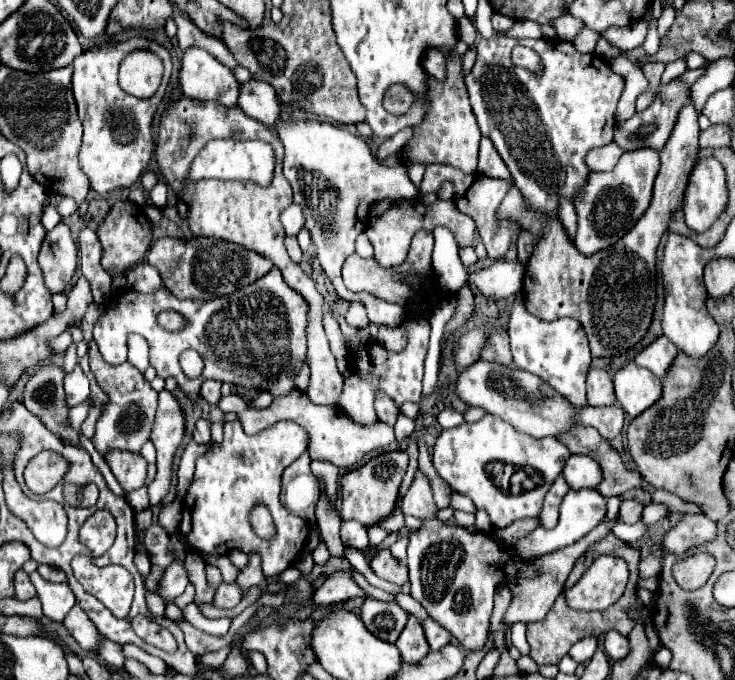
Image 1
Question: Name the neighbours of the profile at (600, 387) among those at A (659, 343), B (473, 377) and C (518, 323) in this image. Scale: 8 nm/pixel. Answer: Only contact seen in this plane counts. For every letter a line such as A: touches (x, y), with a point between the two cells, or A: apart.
A: apart
B: touches (600, 406)
C: touches (585, 384)

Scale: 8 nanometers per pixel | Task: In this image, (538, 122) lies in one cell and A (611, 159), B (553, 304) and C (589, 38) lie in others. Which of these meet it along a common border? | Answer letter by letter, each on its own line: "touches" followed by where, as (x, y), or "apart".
A: touches (589, 151)
B: touches (530, 206)
C: touches (579, 51)

